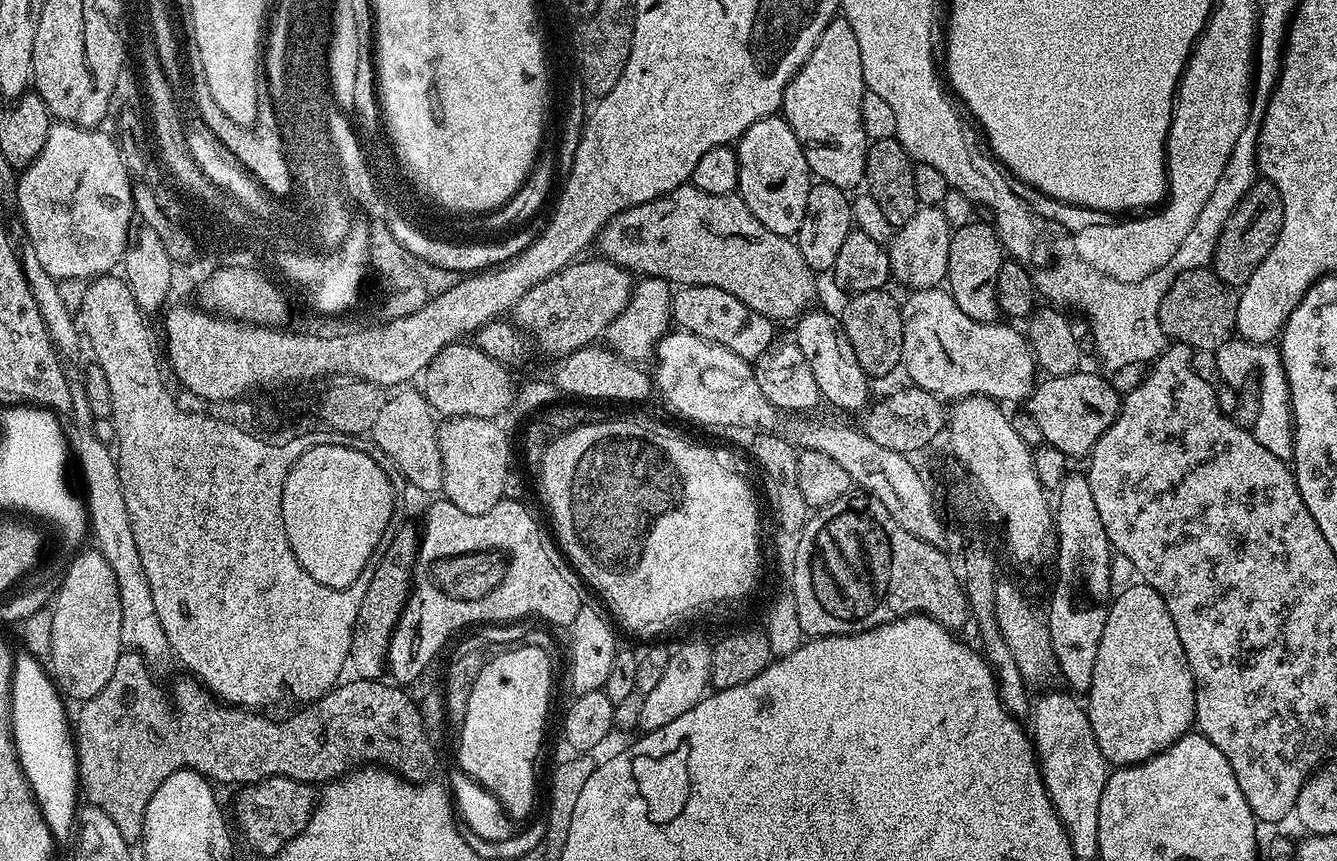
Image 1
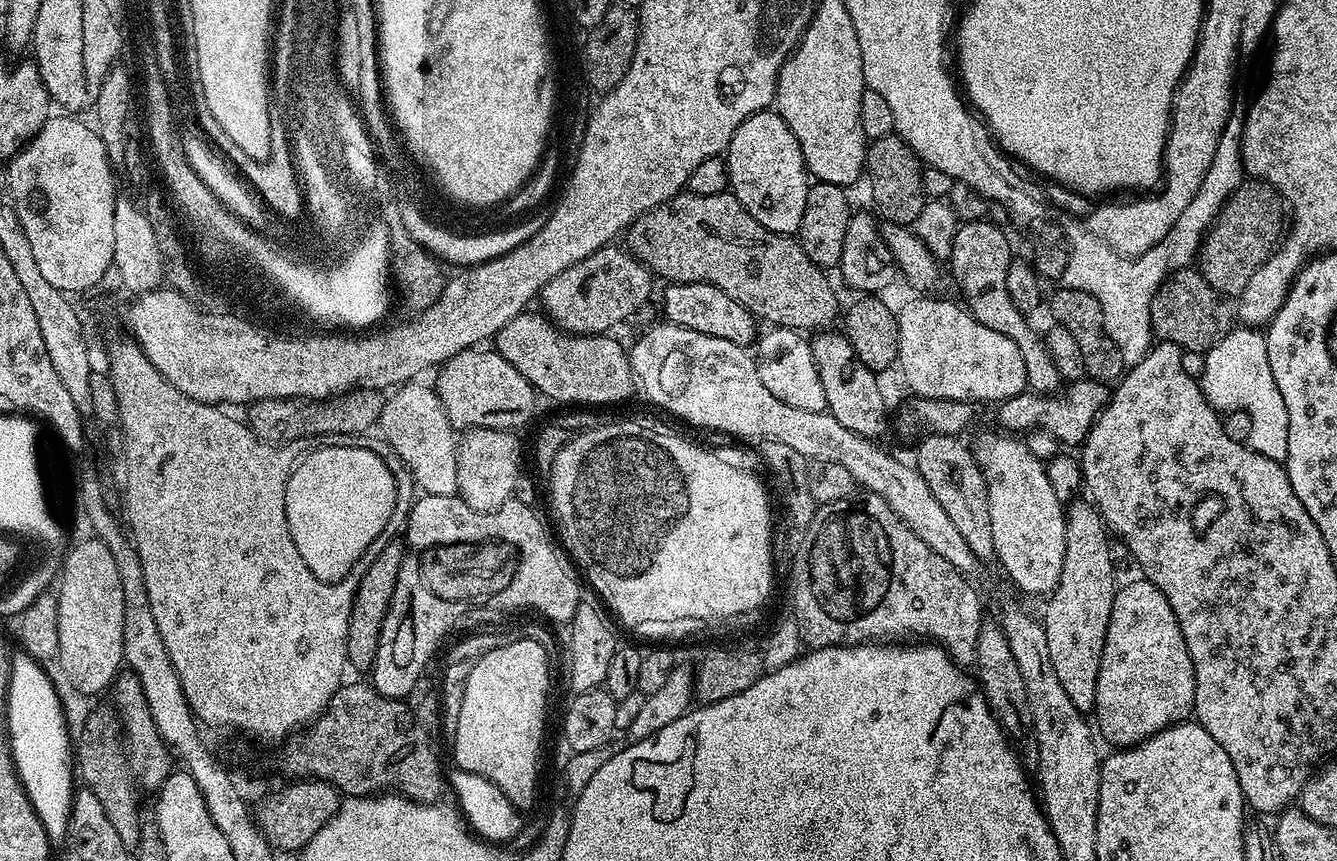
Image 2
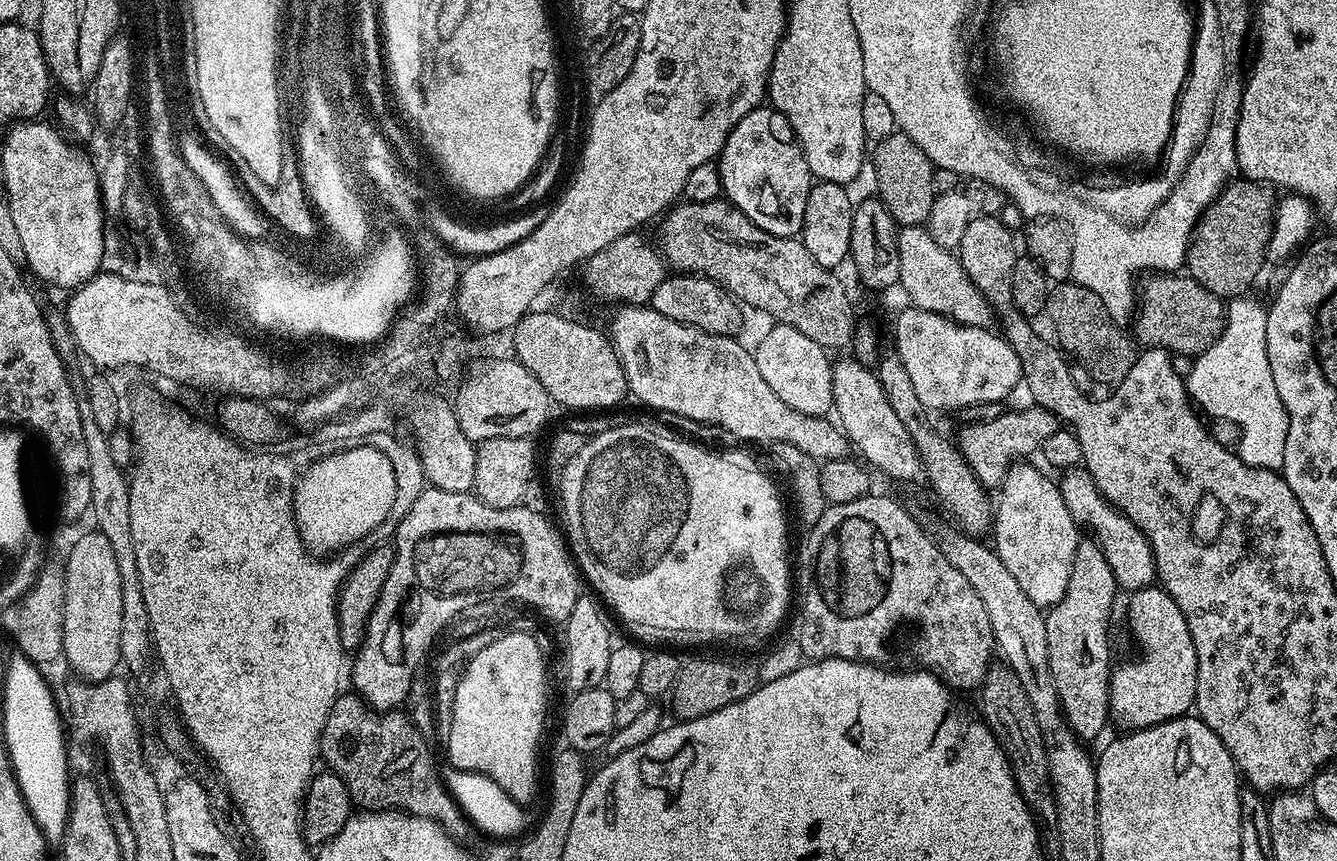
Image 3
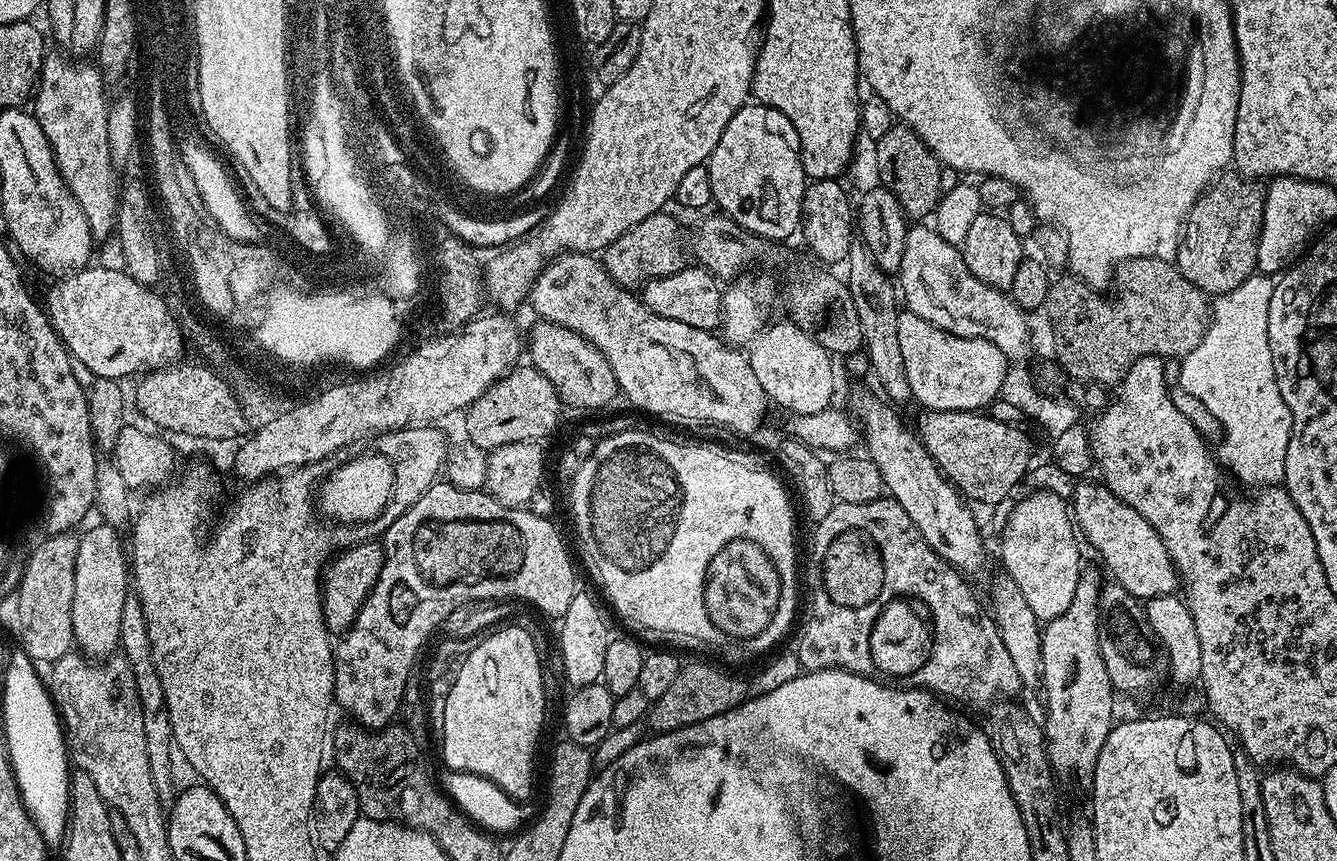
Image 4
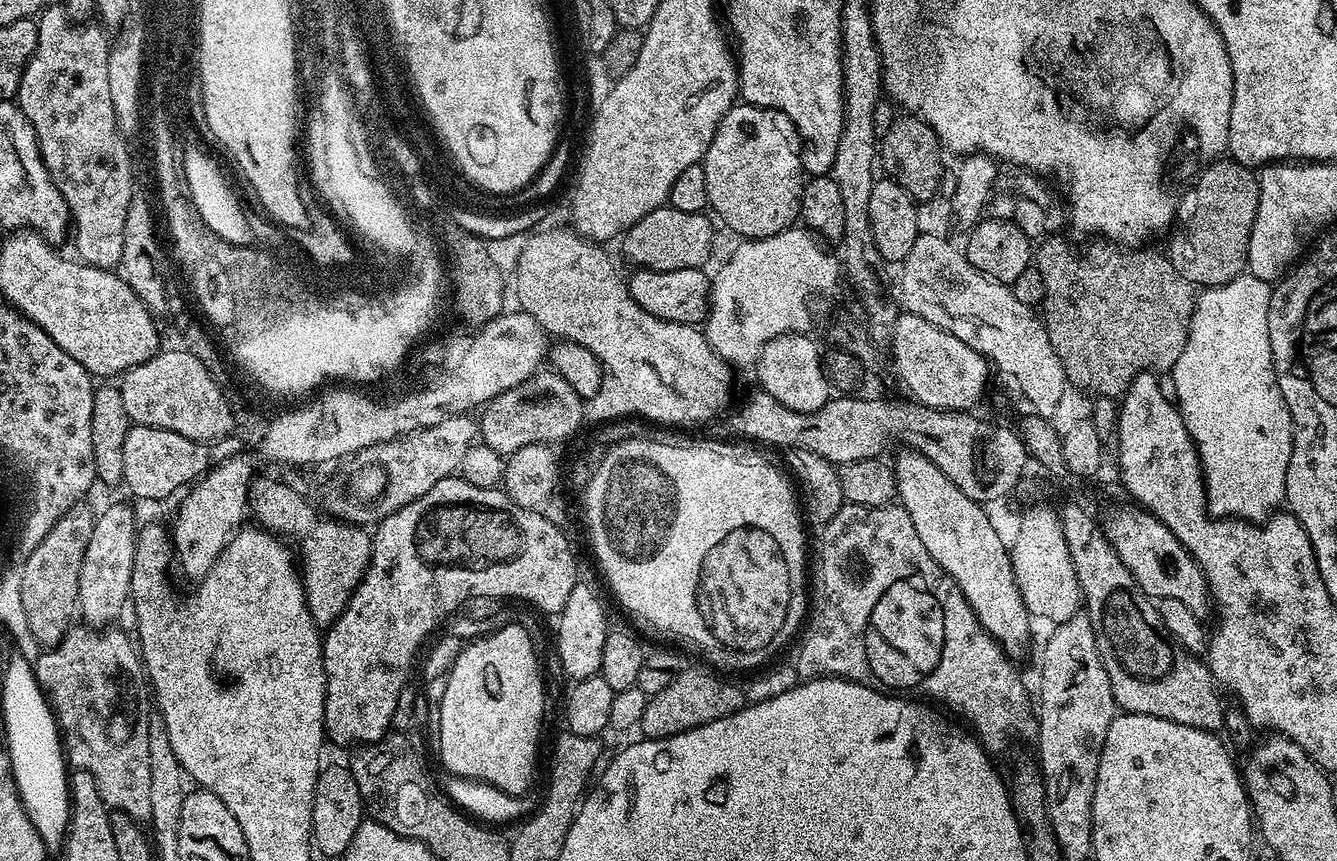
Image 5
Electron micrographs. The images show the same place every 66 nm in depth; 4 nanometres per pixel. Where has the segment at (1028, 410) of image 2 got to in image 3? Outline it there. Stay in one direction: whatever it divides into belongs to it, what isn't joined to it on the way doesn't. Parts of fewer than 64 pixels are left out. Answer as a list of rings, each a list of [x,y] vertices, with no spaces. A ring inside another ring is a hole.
[[[1007,410],[1000,418],[985,424],[964,424],[960,429],[958,445],[970,470],[977,476],[978,482],[985,489],[999,486],[1013,464],[1021,459],[1020,436],[1033,436],[1036,442],[1051,436],[1054,431],[1054,420],[1043,410],[1015,411]]]

